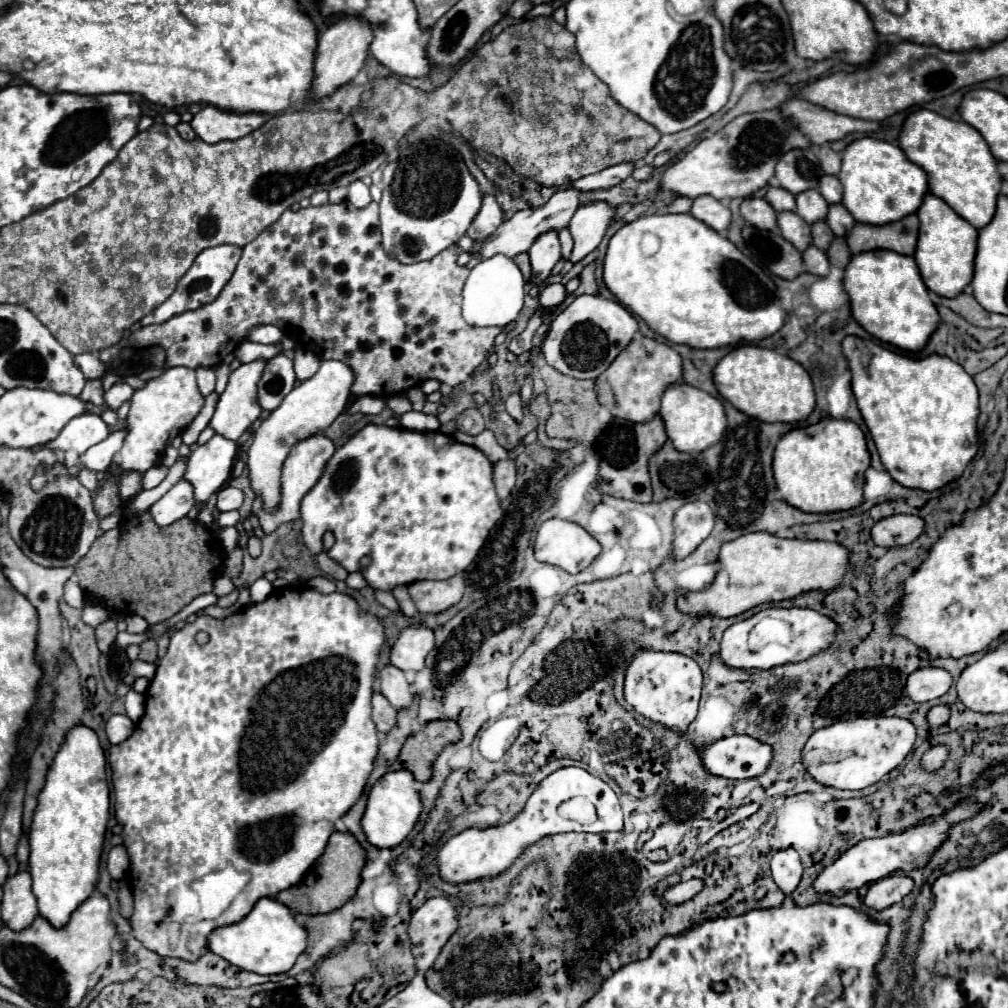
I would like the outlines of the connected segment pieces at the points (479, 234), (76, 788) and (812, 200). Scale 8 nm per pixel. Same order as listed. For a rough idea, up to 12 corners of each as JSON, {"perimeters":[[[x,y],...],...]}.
{"perimeters":[[[494,195],[482,197],[482,207],[470,225],[468,235],[482,241],[502,221]],[[78,723],[30,825],[38,911],[64,927],[98,881],[106,757]],[[816,191],[796,195],[796,213],[806,223],[826,219],[828,203]]]}

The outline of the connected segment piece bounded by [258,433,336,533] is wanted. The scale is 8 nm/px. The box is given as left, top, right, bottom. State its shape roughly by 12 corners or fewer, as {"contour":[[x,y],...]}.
{"contour":[[324,433],[294,443],[280,477],[282,499],[258,513],[264,533],[298,519],[334,443]]}

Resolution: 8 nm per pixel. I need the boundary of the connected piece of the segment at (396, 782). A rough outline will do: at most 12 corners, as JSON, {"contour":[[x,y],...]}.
{"contour":[[410,771],[382,775],[368,793],[362,829],[394,847],[422,811]]}

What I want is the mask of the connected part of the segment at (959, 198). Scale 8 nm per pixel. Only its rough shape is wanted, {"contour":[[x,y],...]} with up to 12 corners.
{"contour":[[928,109],[898,143],[928,189],[976,229],[1002,177],[972,125]]}

